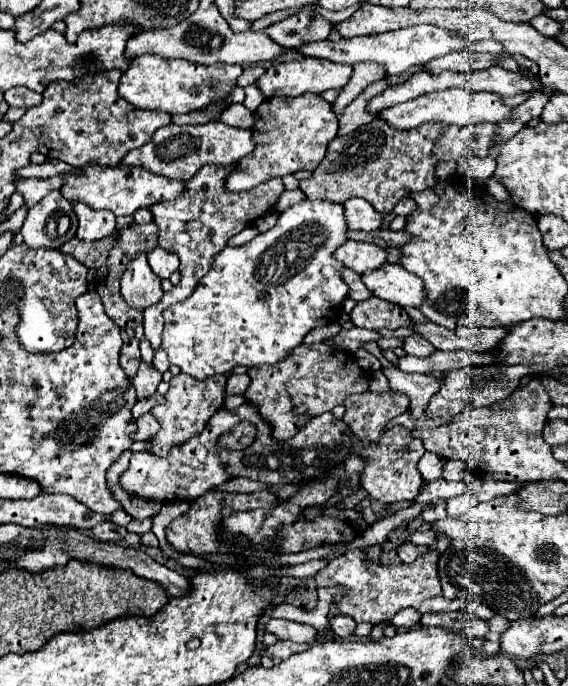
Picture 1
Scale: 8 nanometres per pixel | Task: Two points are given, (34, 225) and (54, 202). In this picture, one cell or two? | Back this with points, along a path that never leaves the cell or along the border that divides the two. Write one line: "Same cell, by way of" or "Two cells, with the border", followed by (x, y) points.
Same cell, by way of (42, 214)

